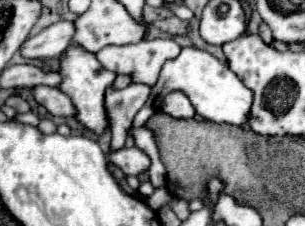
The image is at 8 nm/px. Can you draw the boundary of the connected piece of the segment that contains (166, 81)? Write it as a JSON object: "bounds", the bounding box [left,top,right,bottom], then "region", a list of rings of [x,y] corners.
{"bounds":[132,48,254,128],"region":[[[182,48],[176,60],[168,60],[162,66],[160,78],[156,86],[152,88],[148,102],[144,104],[144,108],[136,114],[132,122],[134,128],[140,128],[156,112],[156,106],[160,104],[160,100],[172,90],[182,90],[190,98],[194,110],[206,120],[234,124],[234,126],[246,126],[250,120],[250,106],[254,100],[254,92],[244,86],[244,82],[228,68],[228,64],[222,64],[218,58],[214,58],[212,54],[200,48]]]}

